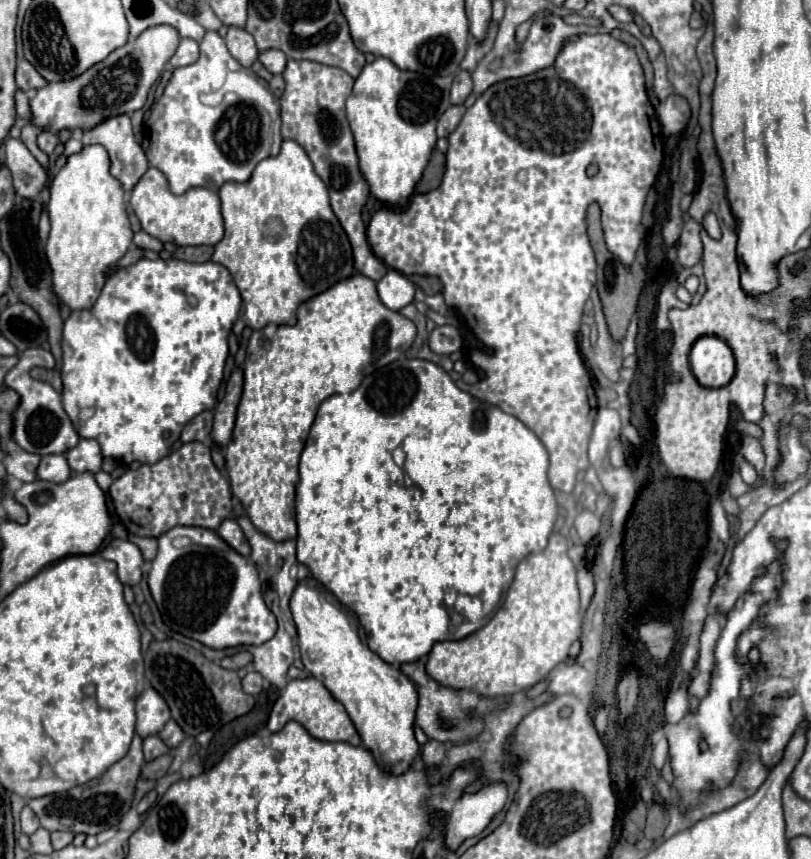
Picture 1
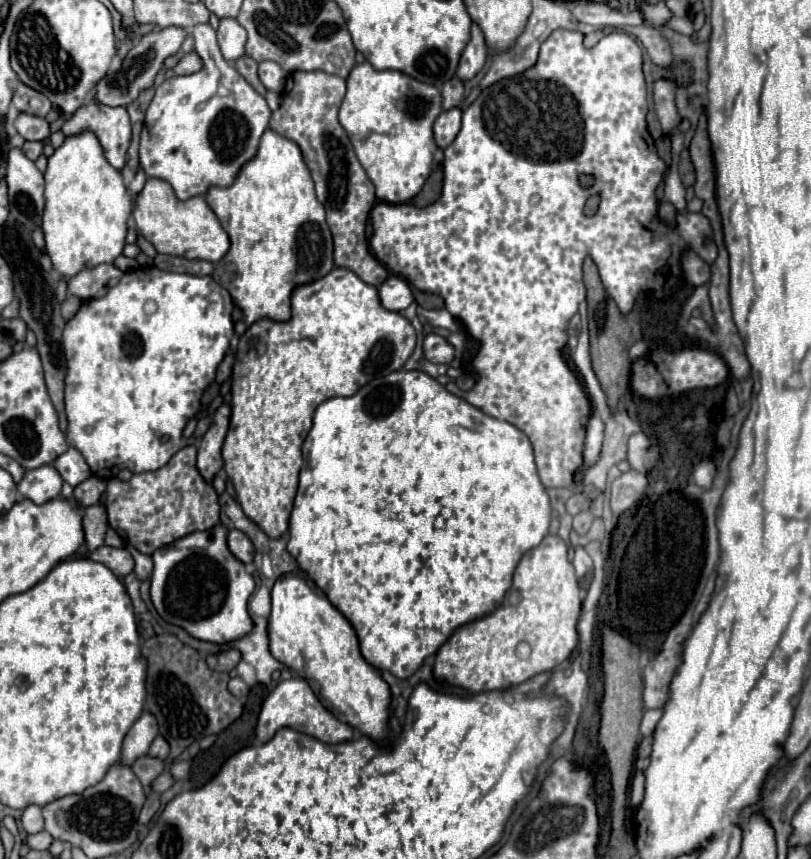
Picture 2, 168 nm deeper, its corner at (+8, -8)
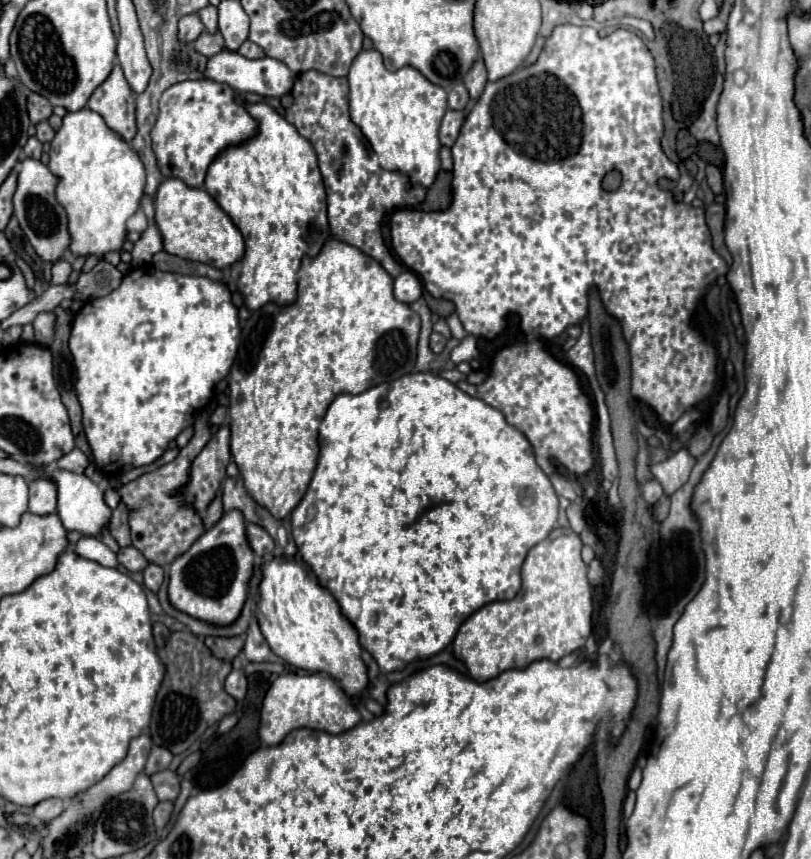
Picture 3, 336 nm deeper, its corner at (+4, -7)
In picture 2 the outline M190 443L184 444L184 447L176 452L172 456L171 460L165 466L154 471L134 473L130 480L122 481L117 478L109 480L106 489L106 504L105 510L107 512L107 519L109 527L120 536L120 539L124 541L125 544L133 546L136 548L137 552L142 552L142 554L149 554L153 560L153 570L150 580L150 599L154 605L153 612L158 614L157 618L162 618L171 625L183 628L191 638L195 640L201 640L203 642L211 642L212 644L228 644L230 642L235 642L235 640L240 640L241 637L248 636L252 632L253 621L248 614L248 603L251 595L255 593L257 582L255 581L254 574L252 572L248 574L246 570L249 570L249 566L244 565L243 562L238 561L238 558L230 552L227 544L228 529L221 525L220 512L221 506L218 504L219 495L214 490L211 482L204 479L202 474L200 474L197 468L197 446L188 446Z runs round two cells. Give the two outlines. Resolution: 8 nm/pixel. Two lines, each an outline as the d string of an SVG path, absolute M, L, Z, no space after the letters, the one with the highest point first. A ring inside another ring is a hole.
M184 444L160 469L134 473L126 481L114 478L107 483L105 510L108 525L125 544L133 546L137 552L151 555L161 546L192 532L221 525L219 495L197 468L196 444L188 444Z
M218 525L209 530L192 532L166 546L161 546L151 554L153 570L149 577L150 599L154 605L153 612L158 612L157 618L183 628L195 640L219 645L235 642L252 632L253 621L248 614L248 603L257 585L254 574L246 572L249 566L238 561L228 549L228 532L225 526Z

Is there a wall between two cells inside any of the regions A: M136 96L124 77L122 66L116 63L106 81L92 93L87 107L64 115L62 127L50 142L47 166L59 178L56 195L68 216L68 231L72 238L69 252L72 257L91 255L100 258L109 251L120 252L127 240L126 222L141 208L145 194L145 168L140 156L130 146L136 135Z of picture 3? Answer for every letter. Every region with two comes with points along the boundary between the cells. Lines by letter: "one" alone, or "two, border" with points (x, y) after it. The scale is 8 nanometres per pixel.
A: two, border (87, 107), (95, 110), (113, 130), (129, 142)

